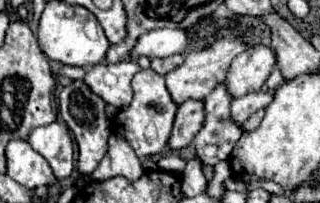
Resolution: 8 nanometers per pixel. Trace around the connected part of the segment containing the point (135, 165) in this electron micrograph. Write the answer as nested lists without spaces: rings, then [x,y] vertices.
[[[112,133],[108,139],[108,153],[102,157],[96,171],[90,175],[94,181],[104,181],[116,175],[126,177],[128,181],[136,181],[144,173],[140,159],[134,149],[124,141],[124,137]]]

